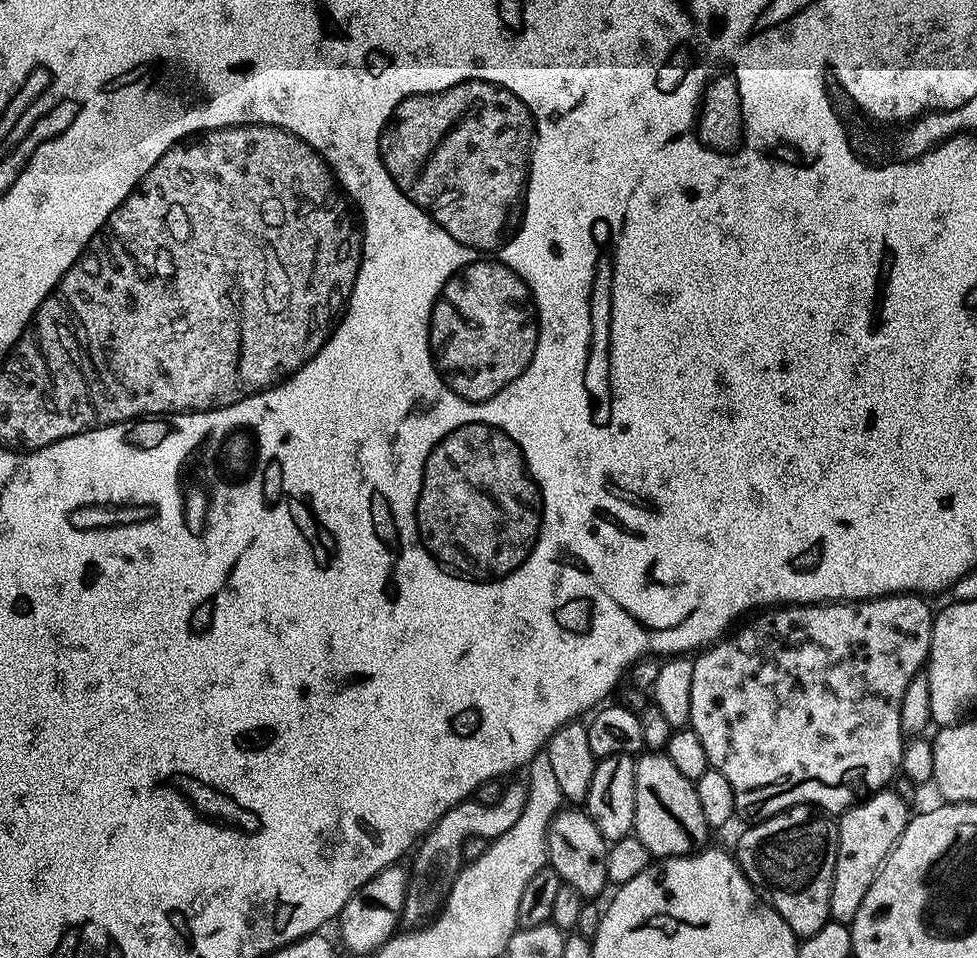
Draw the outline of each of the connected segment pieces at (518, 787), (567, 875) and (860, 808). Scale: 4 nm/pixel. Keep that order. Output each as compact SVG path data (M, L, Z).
M509 783L498 798L498 802L480 804L475 798L469 798L446 810L446 814L438 818L438 822L428 831L427 836L419 841L411 857L413 860L412 864L410 863L410 879L404 899L403 923L405 925L408 923L408 926L420 926L431 921L443 908L456 875L465 863L463 848L466 841L470 838L497 840L499 836L506 834L506 830L510 830L510 826L514 826L514 822L518 822L522 810L526 810L527 801L527 787L523 783L512 785Z
M564 806L557 812L548 827L548 864L563 883L574 886L578 894L585 898L596 898L603 888L609 887L606 874L606 858L608 857L609 841L594 826L592 817L580 806Z
M892 791L873 792L839 817L838 850L828 911L829 917L839 924L851 925L854 914L858 914L858 906L862 906L862 898L866 898L866 890L870 890L885 858L891 854L892 847L908 825L908 804L898 793Z

